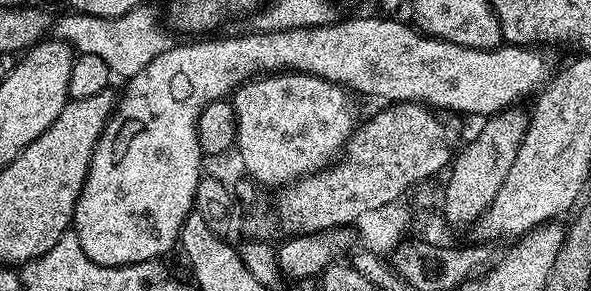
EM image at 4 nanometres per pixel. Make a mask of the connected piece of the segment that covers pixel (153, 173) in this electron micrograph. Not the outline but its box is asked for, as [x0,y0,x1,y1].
[73,16,549,265]

